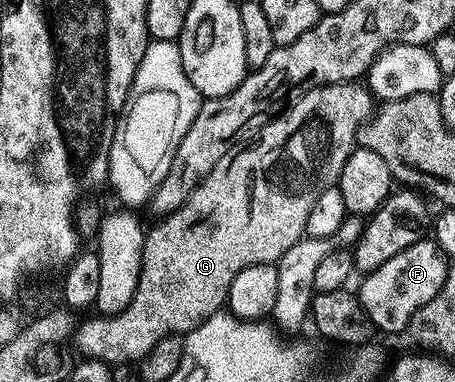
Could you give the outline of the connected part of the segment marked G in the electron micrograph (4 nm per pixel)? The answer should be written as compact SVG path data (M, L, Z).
M355 81L336 82L332 86L319 86L310 92L306 92L296 102L291 103L287 108L281 110L279 114L273 116L269 122L261 125L258 130L260 135L249 146L244 146L241 150L239 148L233 149L226 156L222 156L222 160L218 160L218 164L214 164L212 171L194 188L194 192L185 200L183 206L175 210L174 213L167 215L163 220L157 221L160 223L152 231L149 229L145 233L142 272L138 280L138 292L134 292L134 300L124 311L112 318L94 316L88 324L84 325L83 323L81 325L76 336L76 341L78 340L78 346L82 352L81 355L84 358L98 358L109 364L128 362L131 358L133 360L143 358L146 352L150 352L150 348L154 348L154 344L158 344L158 340L162 340L172 333L183 336L189 330L207 320L212 314L221 313L222 307L228 301L230 284L234 284L234 276L238 276L238 272L242 272L242 268L250 268L250 264L264 264L266 262L275 264L280 261L281 256L287 250L300 242L300 239L305 237L306 220L310 216L310 208L314 208L314 200L318 198L323 190L339 183L342 168L357 145L356 132L360 129L361 122L365 121L373 113L373 95L363 85L360 85L361 87L356 85L360 84Z

